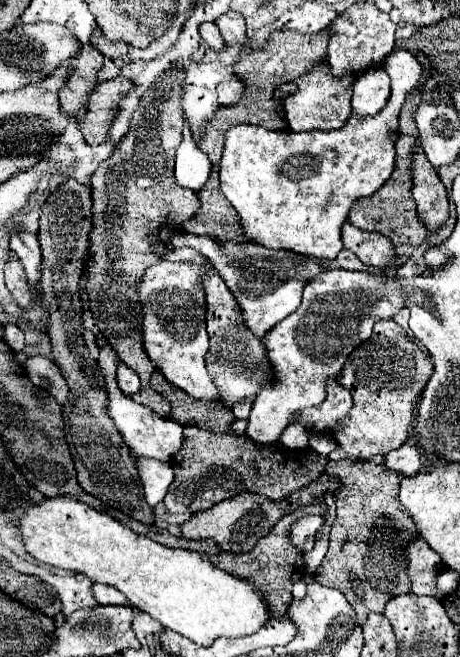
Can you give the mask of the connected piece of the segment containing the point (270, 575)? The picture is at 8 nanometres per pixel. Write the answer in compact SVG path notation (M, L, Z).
M318 500L316 504L310 506L300 506L294 512L290 512L288 516L284 516L274 528L272 532L258 540L258 544L246 552L246 554L232 554L232 552L224 552L216 542L212 542L210 548L210 560L214 560L214 564L218 564L222 570L254 580L254 586L262 588L262 592L266 594L266 598L270 600L270 612L272 616L280 616L282 612L286 612L286 608L290 606L292 600L292 584L294 584L294 544L290 540L290 528L296 524L298 518L304 515L320 515L323 516L326 508L324 500Z

